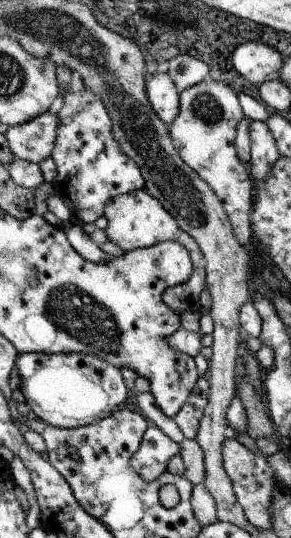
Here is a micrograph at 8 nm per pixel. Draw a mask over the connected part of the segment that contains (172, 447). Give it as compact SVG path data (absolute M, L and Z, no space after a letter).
M156 424L147 425L142 447L131 457L131 467L144 481L153 482L167 471L168 462L179 453L179 443L172 441Z

